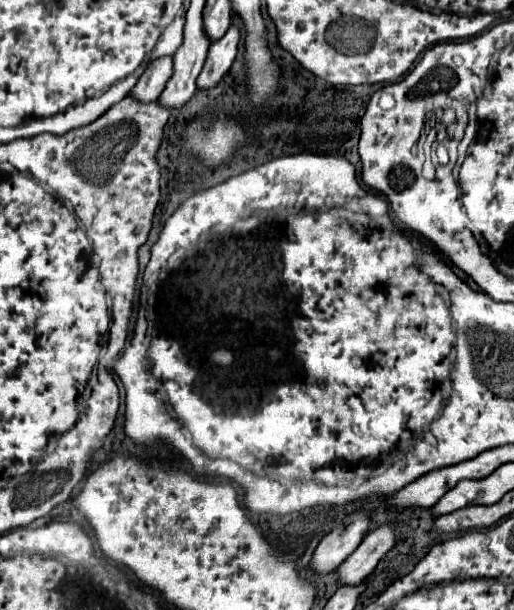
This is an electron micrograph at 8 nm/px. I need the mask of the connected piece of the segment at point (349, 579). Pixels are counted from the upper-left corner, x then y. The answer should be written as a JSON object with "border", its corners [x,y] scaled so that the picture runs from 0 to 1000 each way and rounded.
{"border":[[[739,862],[720,872],[700,895],[658,928],[661,961],[696,961],[735,925],[735,918],[767,895],[767,862]]]}

